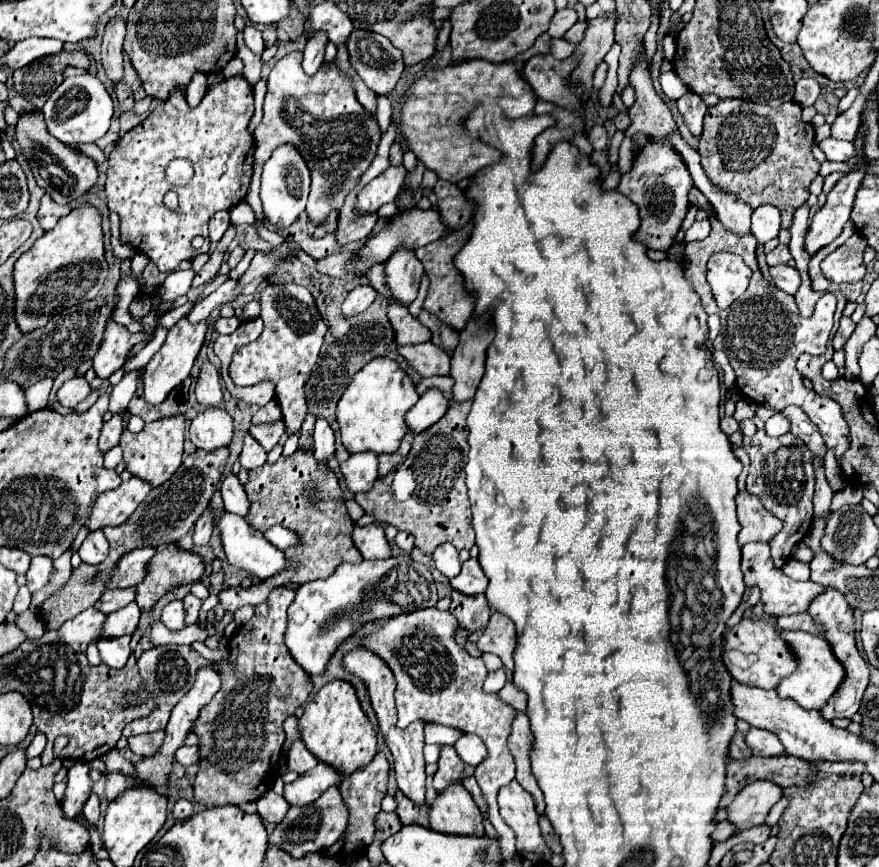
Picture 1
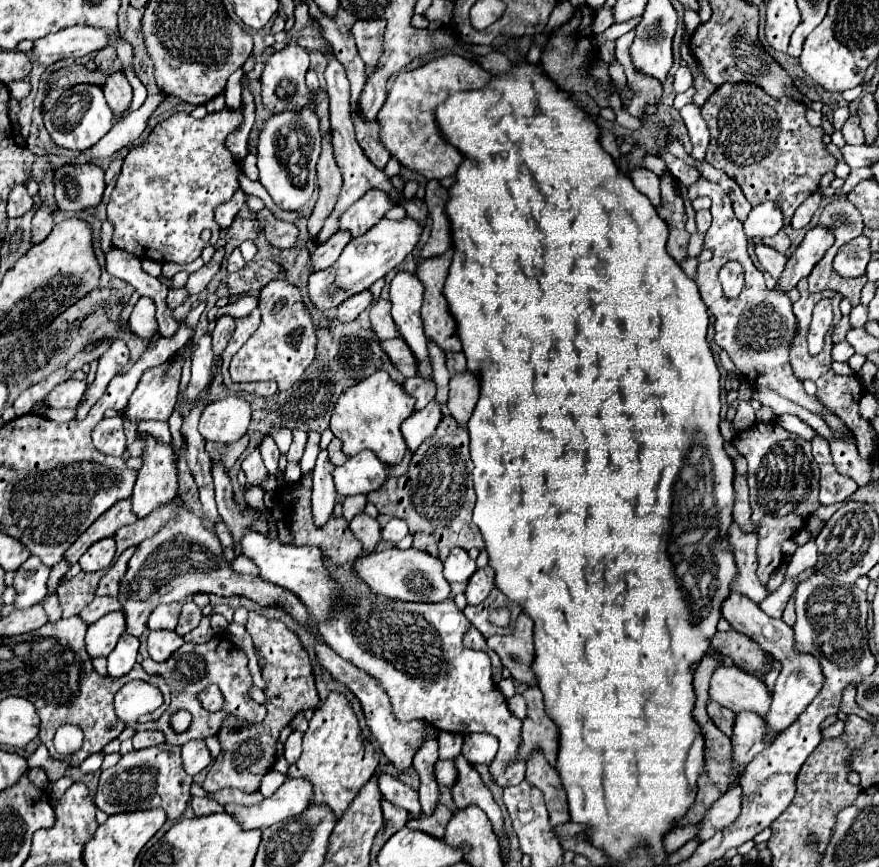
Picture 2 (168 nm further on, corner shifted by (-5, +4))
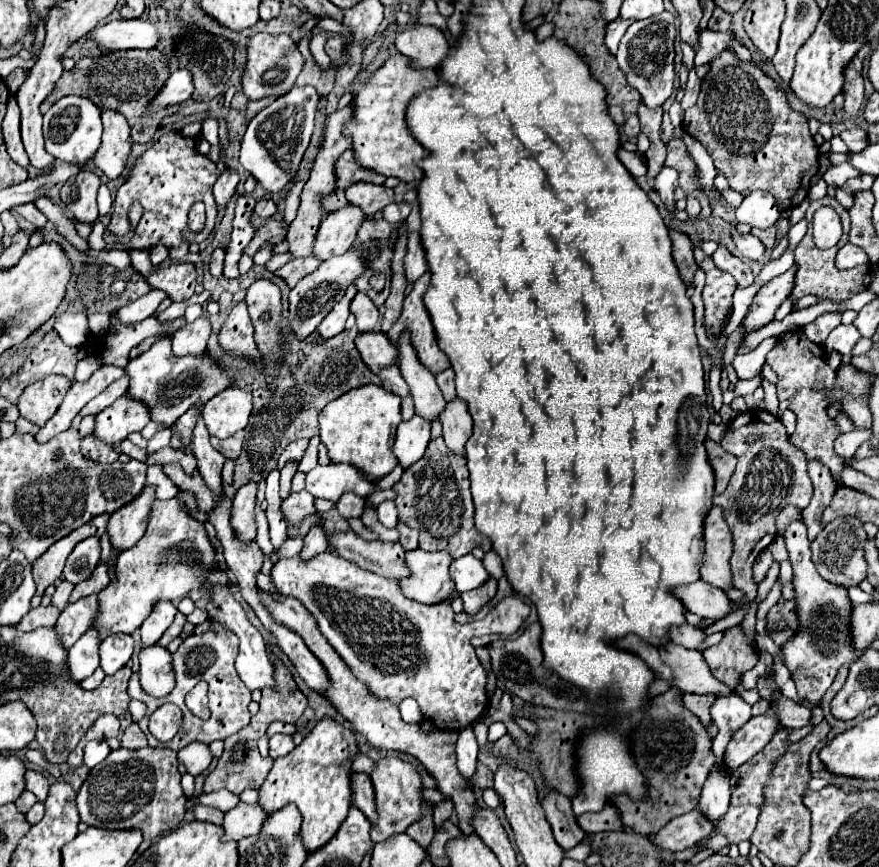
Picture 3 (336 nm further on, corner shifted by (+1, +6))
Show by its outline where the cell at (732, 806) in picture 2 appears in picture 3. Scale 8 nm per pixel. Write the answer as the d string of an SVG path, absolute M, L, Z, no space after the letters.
M699 809L689 811L687 815L671 819L653 839L653 843L661 849L683 851L713 831L711 819L707 819Z

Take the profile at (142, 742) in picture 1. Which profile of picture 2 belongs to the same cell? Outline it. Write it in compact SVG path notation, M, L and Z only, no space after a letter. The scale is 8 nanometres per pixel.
M137 731L133 735L133 747L135 749L147 749L147 747L159 745L163 741L165 741L163 733L157 733L157 731Z

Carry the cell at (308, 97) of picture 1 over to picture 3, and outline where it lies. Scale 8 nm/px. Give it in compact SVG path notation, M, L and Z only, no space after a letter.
M257 33L249 39L247 45L247 67L241 77L241 85L245 95L251 101L259 101L265 97L281 97L283 93L291 91L295 85L295 79L303 67L303 57L297 49L297 41L289 35L269 35L269 33Z

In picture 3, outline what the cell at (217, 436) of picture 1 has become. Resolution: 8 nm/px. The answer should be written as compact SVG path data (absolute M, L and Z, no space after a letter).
M223 389L201 409L209 435L227 439L247 427L251 415L251 393L243 389Z

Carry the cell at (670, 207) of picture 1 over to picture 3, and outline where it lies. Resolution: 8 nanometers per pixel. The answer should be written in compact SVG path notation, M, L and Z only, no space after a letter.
M669 225L669 237L673 241L673 259L679 267L679 273L681 273L681 279L689 285L693 283L693 275L695 275L695 259L693 259L693 251L691 251L691 239L687 233L675 229L673 225Z

